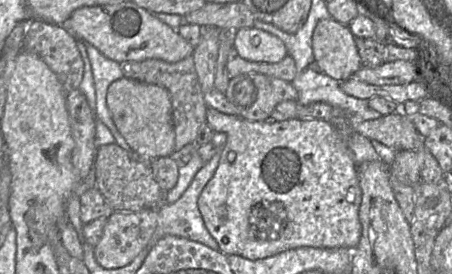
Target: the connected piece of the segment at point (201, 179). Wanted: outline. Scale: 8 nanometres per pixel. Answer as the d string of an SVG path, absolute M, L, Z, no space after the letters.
M215 133L215 136L210 143L213 143L213 145L217 148L217 153L197 172L188 188L177 201L169 204L163 203L158 208L157 225L152 235L149 247L161 238L167 235L173 235L202 243L213 250L219 249L217 241L205 227L203 218L198 208L198 198L203 188L213 177L219 165L221 149L224 145L225 137L226 135L224 133Z

